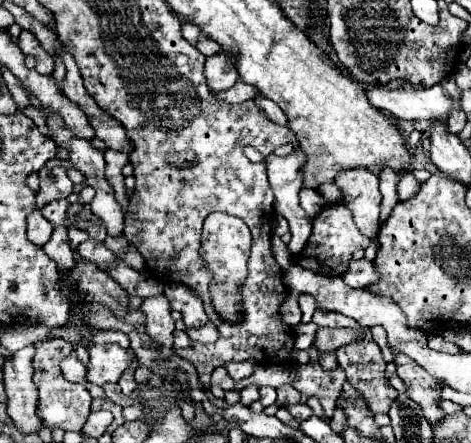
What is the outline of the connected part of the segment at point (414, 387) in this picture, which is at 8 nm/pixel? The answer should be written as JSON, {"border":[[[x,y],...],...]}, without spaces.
{"border":[[[393,352],[393,362],[397,366],[397,376],[409,386],[407,394],[423,408],[425,418],[431,424],[441,420],[441,416],[445,416],[437,408],[437,402],[441,400],[437,390],[441,388],[441,384],[433,376],[423,372],[423,368],[415,360],[411,360],[409,356],[403,356],[401,352]]]}

